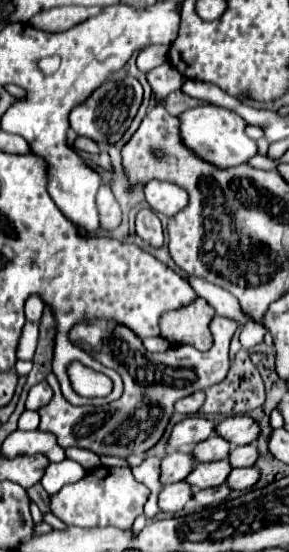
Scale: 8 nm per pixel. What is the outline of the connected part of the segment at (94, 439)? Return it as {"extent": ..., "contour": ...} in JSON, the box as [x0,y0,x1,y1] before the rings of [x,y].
{"extent":[40,315,238,455],"contour":[[[216,315],[210,323],[214,345],[208,351],[198,351],[192,345],[172,345],[168,351],[150,353],[144,349],[140,337],[132,335],[126,327],[120,327],[114,319],[92,319],[80,321],[68,333],[68,339],[78,341],[96,361],[102,365],[114,365],[114,371],[120,373],[124,381],[124,393],[118,401],[112,401],[102,407],[82,405],[76,407],[64,399],[60,383],[54,373],[46,377],[54,397],[48,405],[40,407],[40,431],[56,435],[60,447],[82,447],[96,455],[144,455],[152,449],[164,435],[168,421],[174,411],[174,403],[182,397],[188,397],[200,389],[206,389],[214,383],[220,383],[230,367],[228,347],[230,339],[236,333],[238,323],[228,317]]]}

